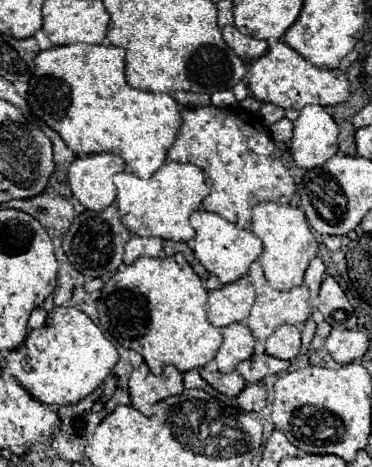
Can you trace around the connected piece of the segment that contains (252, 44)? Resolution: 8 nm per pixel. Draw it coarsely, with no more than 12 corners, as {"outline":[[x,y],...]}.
{"outline":[[223,28],[229,48],[243,60],[267,54],[269,42]]}

